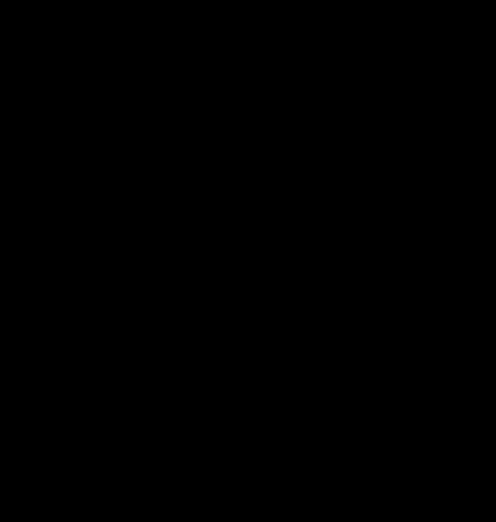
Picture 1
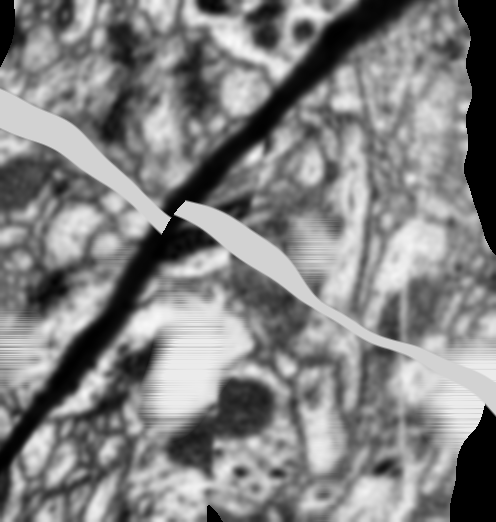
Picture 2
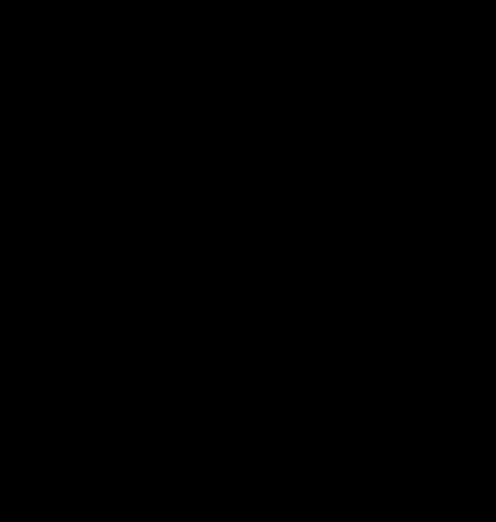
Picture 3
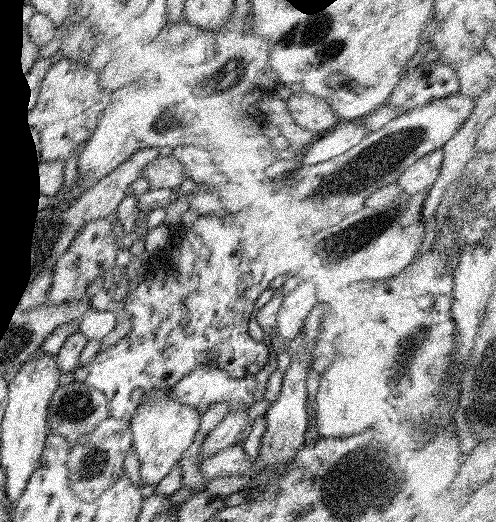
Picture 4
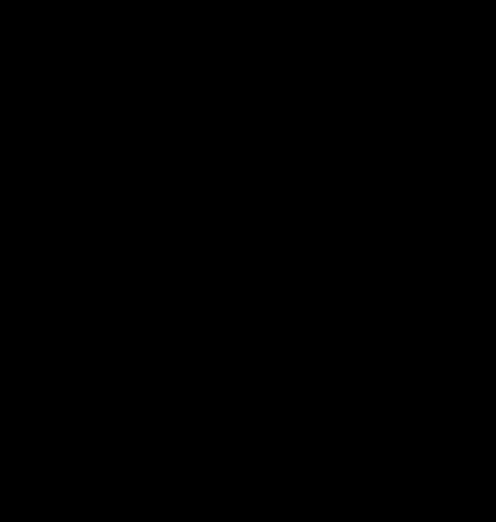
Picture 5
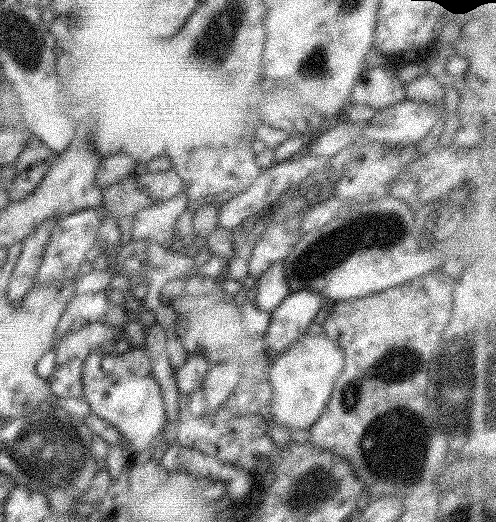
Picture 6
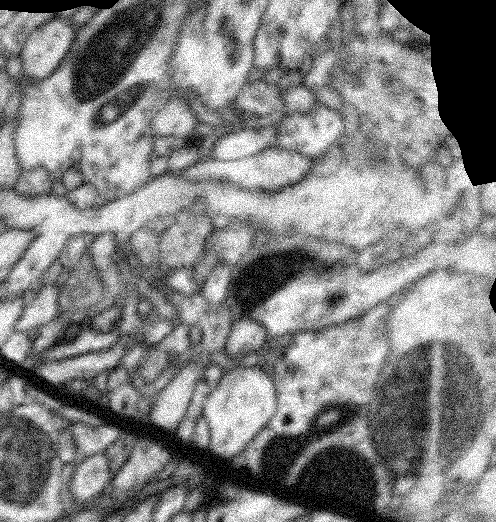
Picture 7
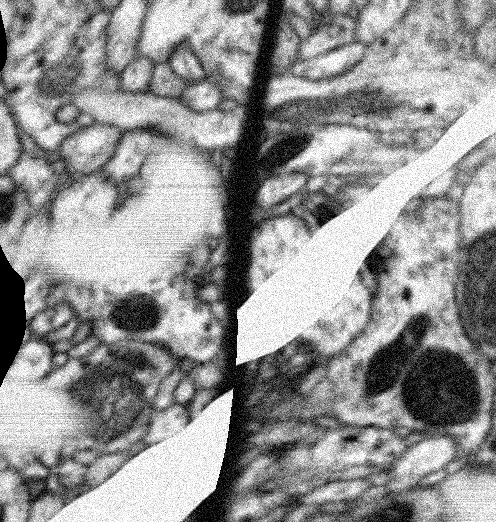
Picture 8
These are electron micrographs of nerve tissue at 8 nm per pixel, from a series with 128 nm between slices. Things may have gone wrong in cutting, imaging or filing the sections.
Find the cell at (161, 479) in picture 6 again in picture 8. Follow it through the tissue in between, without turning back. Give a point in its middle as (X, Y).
(170, 422)

